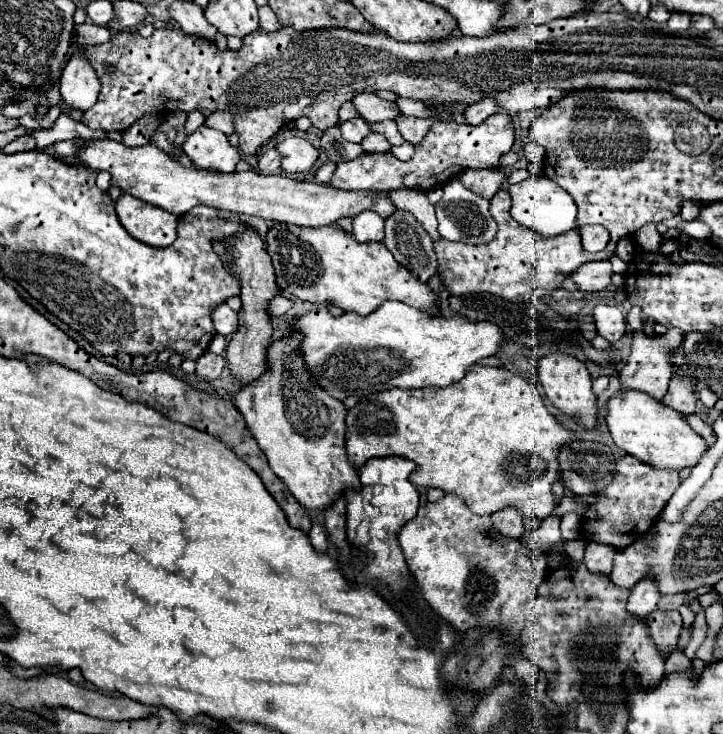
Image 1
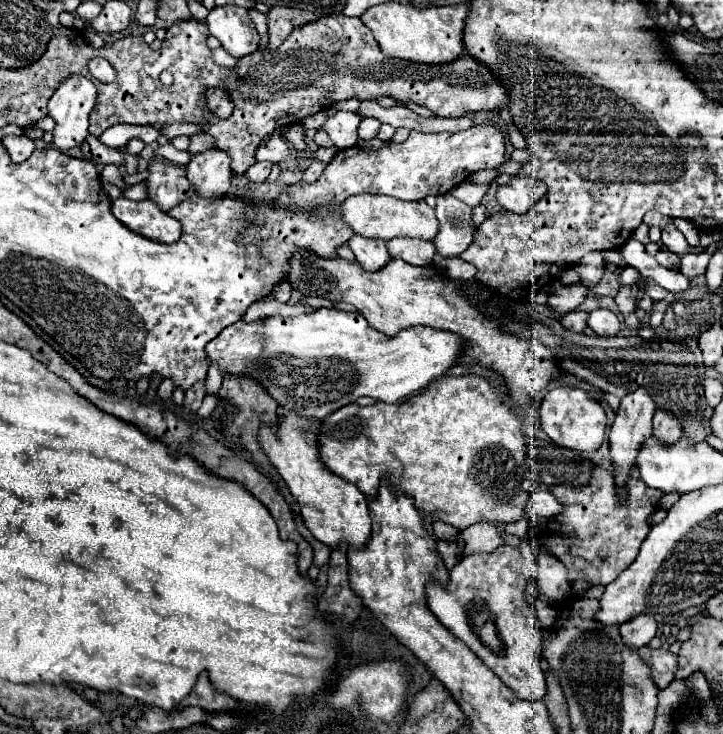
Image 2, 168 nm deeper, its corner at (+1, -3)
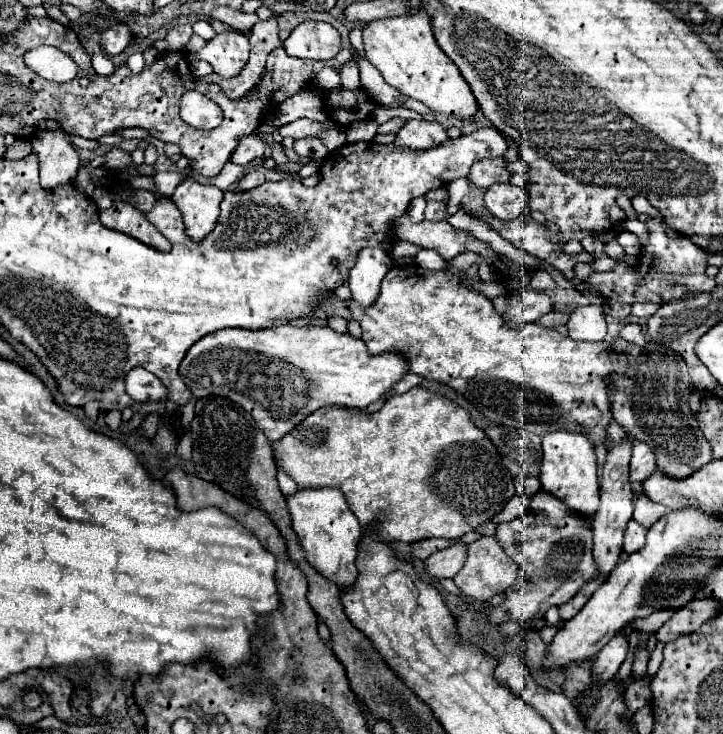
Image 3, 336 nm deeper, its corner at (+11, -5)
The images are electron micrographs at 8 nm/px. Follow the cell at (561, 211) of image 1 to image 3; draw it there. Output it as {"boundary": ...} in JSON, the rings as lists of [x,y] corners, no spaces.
{"boundary":[[[512,182],[494,184],[494,186],[490,186],[486,190],[486,196],[484,196],[486,210],[498,220],[514,220],[514,218],[518,218],[526,204],[528,204],[526,190],[514,186]]]}

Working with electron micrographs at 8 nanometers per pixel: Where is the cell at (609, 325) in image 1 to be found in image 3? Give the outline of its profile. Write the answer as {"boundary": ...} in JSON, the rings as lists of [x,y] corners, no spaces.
{"boundary":[[[590,304],[584,308],[576,308],[570,314],[566,328],[568,328],[568,336],[574,340],[588,340],[588,342],[604,340],[606,320],[604,320],[602,304]]]}

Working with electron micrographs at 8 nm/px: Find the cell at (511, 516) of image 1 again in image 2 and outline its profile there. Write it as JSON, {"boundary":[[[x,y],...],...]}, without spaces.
{"boundary":[[[478,522],[458,534],[458,544],[462,548],[462,554],[492,552],[504,544],[504,538],[498,524]]]}

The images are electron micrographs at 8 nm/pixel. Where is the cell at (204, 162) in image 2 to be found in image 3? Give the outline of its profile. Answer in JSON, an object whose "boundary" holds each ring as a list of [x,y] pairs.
{"boundary":[[[194,180],[182,182],[172,194],[172,202],[178,206],[184,218],[186,234],[200,242],[204,240],[216,226],[220,214],[220,202],[224,192],[216,186],[202,186]]]}

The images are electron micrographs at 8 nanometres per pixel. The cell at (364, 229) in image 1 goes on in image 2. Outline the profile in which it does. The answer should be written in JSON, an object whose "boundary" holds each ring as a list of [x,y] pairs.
{"boundary":[[[354,234],[348,240],[348,246],[350,246],[350,250],[354,252],[358,264],[364,270],[370,270],[370,272],[380,270],[386,264],[386,260],[390,260],[390,254],[384,246],[384,240],[370,240],[370,238]]]}

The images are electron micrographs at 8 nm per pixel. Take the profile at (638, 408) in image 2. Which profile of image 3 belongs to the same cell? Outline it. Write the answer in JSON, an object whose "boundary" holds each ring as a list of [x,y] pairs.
{"boundary":[[[626,438],[624,444],[612,444],[608,450],[608,458],[604,464],[604,478],[600,484],[600,508],[594,516],[594,560],[598,566],[598,576],[596,580],[602,584],[608,574],[616,568],[620,562],[622,554],[622,544],[624,544],[624,530],[626,524],[632,520],[632,488],[628,482],[628,462],[630,462],[630,452],[632,452],[632,440]]]}

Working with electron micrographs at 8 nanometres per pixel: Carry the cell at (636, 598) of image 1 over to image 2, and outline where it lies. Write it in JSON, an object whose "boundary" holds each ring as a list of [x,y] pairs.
{"boundary":[[[642,614],[642,616],[636,616],[634,620],[628,620],[626,624],[622,624],[620,634],[628,646],[640,648],[656,636],[656,628],[658,628],[656,618],[652,614]]]}

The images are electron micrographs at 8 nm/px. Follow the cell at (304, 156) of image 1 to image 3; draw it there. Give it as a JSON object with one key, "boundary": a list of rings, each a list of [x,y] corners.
{"boundary":[[[250,134],[248,138],[240,138],[236,150],[232,152],[230,162],[246,166],[250,160],[254,160],[254,158],[258,158],[262,154],[264,154],[264,142],[256,134]]]}

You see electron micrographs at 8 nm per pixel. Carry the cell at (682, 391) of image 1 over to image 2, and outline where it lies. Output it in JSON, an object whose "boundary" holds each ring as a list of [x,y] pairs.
{"boundary":[[[658,408],[656,414],[654,414],[654,436],[658,436],[662,442],[666,444],[672,444],[674,440],[678,440],[684,432],[682,428],[682,420],[670,412],[670,410],[664,410],[664,408]]]}

